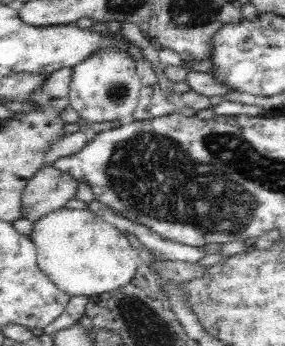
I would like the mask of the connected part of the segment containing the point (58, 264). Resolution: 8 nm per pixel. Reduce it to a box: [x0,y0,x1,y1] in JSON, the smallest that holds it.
[29,208,139,296]

